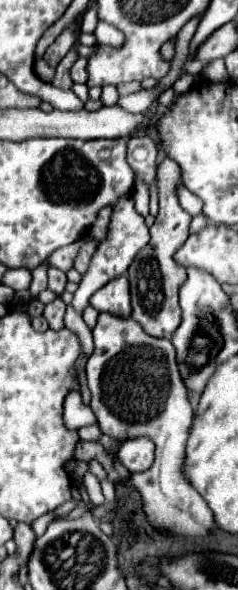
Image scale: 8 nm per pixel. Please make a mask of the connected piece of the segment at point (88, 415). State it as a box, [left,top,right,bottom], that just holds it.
[63,392,96,430]

